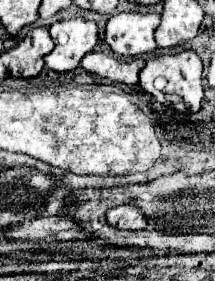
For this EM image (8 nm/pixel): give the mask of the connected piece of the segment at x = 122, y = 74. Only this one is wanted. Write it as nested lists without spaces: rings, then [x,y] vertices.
[[[88,52],[80,66],[92,74],[98,74],[102,78],[108,78],[112,82],[124,82],[124,84],[136,84],[138,72],[144,66],[144,58],[134,58],[130,62],[122,62],[110,54],[104,52]]]

